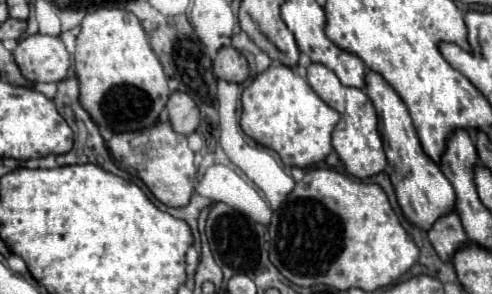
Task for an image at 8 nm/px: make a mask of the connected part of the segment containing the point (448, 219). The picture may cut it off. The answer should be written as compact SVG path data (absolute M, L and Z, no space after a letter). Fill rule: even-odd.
M458 213L440 217L428 231L428 239L442 261L450 261L452 253L456 253L456 245L464 245L464 241L468 241Z

